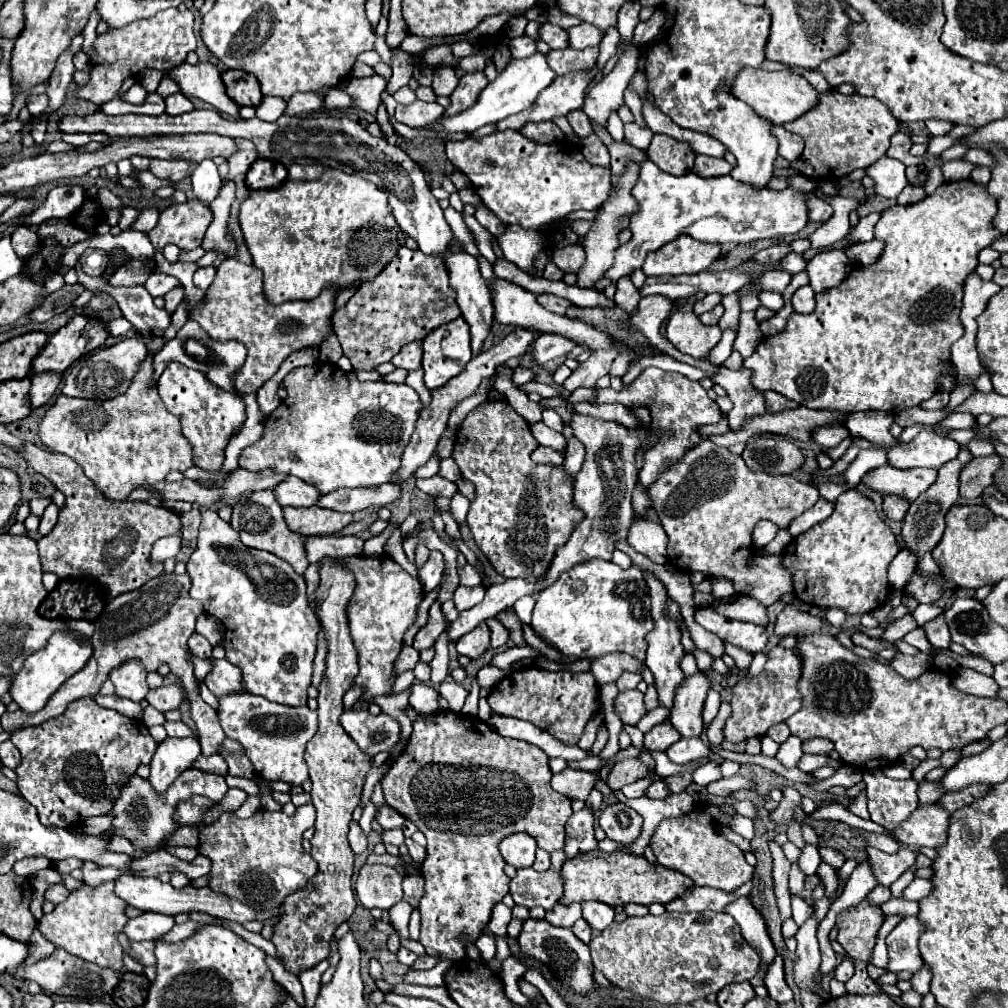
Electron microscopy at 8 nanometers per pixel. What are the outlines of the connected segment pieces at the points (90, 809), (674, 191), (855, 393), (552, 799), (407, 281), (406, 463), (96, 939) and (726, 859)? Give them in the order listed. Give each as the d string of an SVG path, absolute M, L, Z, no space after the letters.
M92 697L72 701L60 717L48 719L38 727L18 729L10 739L22 753L22 763L16 769L20 795L38 809L42 825L54 827L74 827L84 823L88 817L106 815L120 795L122 783L136 773L140 763L150 763L158 745L140 719L130 719L114 709L100 707Z
M650 159L640 163L640 173L636 187L632 187L632 197L638 201L638 211L630 217L632 239L616 249L614 263L608 273L604 273L604 277L612 281L642 267L644 257L650 251L660 249L682 233L692 235L698 241L734 247L758 239L798 233L808 221L804 193L800 191L772 191L768 187L756 189L754 185L744 185L730 175L700 177L690 171L676 177L658 169Z
M972 179L956 181L956 183L944 183L940 185L932 195L918 201L916 205L906 207L892 207L890 211L882 213L880 221L874 227L874 237L884 243L884 251L880 259L872 265L854 265L850 275L836 287L816 293L816 309L812 313L800 315L792 313L788 319L788 325L782 333L776 337L764 337L756 351L744 359L744 365L754 369L754 385L762 391L776 391L808 409L818 411L838 411L838 413L852 413L852 411L886 411L886 413L898 413L908 407L920 405L924 399L930 399L938 391L938 379L948 371L950 367L950 347L954 341L958 341L964 335L964 327L960 323L960 309L962 309L962 297L964 297L964 281L966 277L976 269L978 265L978 253L988 247L1000 233L992 227L992 217L996 215L996 197L992 197L984 185L974 183Z
M438 711L438 713L416 713L416 721L412 721L412 737L408 741L408 745L404 747L404 751L400 753L400 757L392 763L390 771L382 777L382 791L384 791L384 799L386 803L400 811L402 817L410 819L424 835L426 835L426 851L428 851L428 857L426 861L420 865L420 871L422 871L422 877L426 881L426 887L424 887L424 897L420 901L420 923L422 923L422 929L420 929L420 943L424 945L426 953L428 955L440 955L442 959L452 959L452 961L458 961L462 959L466 953L464 953L464 945L460 943L460 935L468 935L472 941L478 939L482 935L482 929L484 925L490 921L490 913L492 913L492 907L494 903L498 903L506 893L508 893L508 875L504 873L504 865L506 861L502 859L500 851L498 851L498 843L508 837L508 835L514 835L514 833L528 833L536 839L538 847L544 849L544 851L556 851L556 849L562 849L564 847L564 825L568 821L568 817L572 815L572 807L570 807L570 799L556 793L552 787L550 787L550 777L552 777L552 771L548 767L548 755L532 745L532 743L526 743L526 741L518 741L518 739L510 739L510 737L502 737L500 733L496 733L494 729L490 729L486 725L486 733L480 733L474 725L486 725L478 719L468 719L468 717L462 717L460 713L454 713L454 711Z
M402 247L392 263L370 283L360 287L352 299L334 313L332 329L338 335L344 355L350 359L356 371L374 371L378 365L392 361L392 357L410 341L424 339L432 329L450 323L460 317L460 307L456 305L456 293L448 285L448 271L438 255L424 255L422 251L412 251Z
M516 327L514 331L510 331L510 333L504 337L504 341L498 341L492 349L488 349L488 351L480 353L478 357L474 357L474 359L466 365L466 369L464 369L460 375L456 375L456 377L452 377L452 381L448 381L448 385L444 385L444 387L432 391L432 401L430 401L430 405L428 405L426 409L420 411L420 417L418 417L418 421L416 421L416 429L414 429L414 433L412 433L412 437L410 437L410 443L408 443L406 449L404 449L402 465L400 465L400 469L394 473L392 481L408 479L418 467L422 467L422 465L430 459L430 455L434 453L434 449L436 449L436 445L438 445L438 441L440 441L440 435L442 435L444 429L446 429L450 411L452 411L460 401L464 401L466 397L474 395L474 393L478 391L480 383L484 381L484 377L492 377L492 375L494 375L494 369L496 369L498 365L502 365L502 363L508 361L510 357L524 355L534 337L536 337L534 331L524 329L524 327Z
M108 881L96 889L84 887L76 893L70 893L68 899L54 907L50 915L44 915L38 921L40 933L50 939L56 947L66 949L68 953L92 961L100 967L122 967L122 947L116 939L116 933L122 931L128 917L124 915L126 903L114 895L114 883Z
M698 803L696 809L686 813L684 817L664 819L660 827L656 829L654 837L650 839L650 845L660 865L682 871L696 885L708 885L708 887L718 887L724 891L734 891L746 881L750 881L754 873L754 867L746 863L744 853L734 843L726 841L720 835L714 819L706 815L706 803Z

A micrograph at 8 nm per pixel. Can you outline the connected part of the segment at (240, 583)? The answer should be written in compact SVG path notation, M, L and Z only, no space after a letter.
M200 509L202 513L202 523L200 523L200 533L198 533L198 547L196 551L190 555L190 561L186 563L186 571L192 579L192 587L190 587L190 597L200 601L204 605L204 611L214 615L222 625L224 625L224 649L226 649L226 659L240 667L242 671L242 677L244 677L244 689L252 695L262 695L274 703L282 703L282 705L290 705L290 707L300 707L300 705L306 705L306 691L310 687L310 681L312 681L312 661L314 661L314 655L316 655L316 635L318 635L318 619L316 615L310 611L308 607L308 599L306 599L306 583L304 583L304 577L300 577L288 563L280 561L276 555L272 553L264 553L264 551L258 551L258 549L248 549L242 541L240 541L240 535L226 523L218 517L218 513L214 509Z

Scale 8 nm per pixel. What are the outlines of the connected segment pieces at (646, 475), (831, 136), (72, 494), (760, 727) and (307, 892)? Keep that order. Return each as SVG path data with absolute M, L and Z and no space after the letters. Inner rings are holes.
M656 367L644 369L630 385L624 385L622 391L598 389L596 403L622 403L634 417L636 427L628 429L630 437L640 439L640 445L648 445L648 439L658 439L654 447L640 447L642 453L642 469L638 473L638 485L642 489L650 489L652 483L660 479L668 463L680 463L688 449L692 449L690 437L700 425L718 423L722 419L722 411L716 401L712 401L698 381L690 381L688 377L672 371L662 371Z
M830 91L822 95L814 109L782 127L800 135L806 143L802 157L792 163L792 167L812 179L836 181L854 169L864 169L880 159L890 147L892 135L900 131L900 121L892 117L888 105L882 105L882 101L876 101L874 97L860 97L858 93L842 95L838 91Z
M26 443L22 457L66 495L66 507L60 511L56 527L38 541L44 571L52 571L60 579L94 579L106 587L108 597L134 591L164 574L163 564L149 564L149 558L156 539L182 533L182 521L176 511L152 507L146 501L108 501L70 457L40 449L34 443Z
M774 647L768 651L768 657L768 663L756 679L742 679L732 689L732 717L724 725L726 739L732 743L764 735L772 725L786 721L800 709L800 693L796 689L796 681L800 677L800 657L796 649Z
M324 559L320 571L320 589L318 597L318 619L326 629L328 639L328 669L324 673L324 681L320 685L318 695L318 733L308 741L304 759L310 769L312 781L312 803L316 807L316 833L310 839L312 851L310 855L318 861L318 873L308 881L308 885L292 895L288 895L280 907L278 923L272 927L272 943L280 955L280 963L286 971L300 975L306 969L312 969L320 961L330 955L330 941L334 931L352 917L356 909L354 893L352 893L352 865L354 853L348 845L348 829L352 811L360 803L360 793L364 785L364 777L370 771L370 757L360 751L360 747L348 737L348 733L340 725L340 715L344 713L342 697L352 687L352 679L358 673L356 649L352 645L348 619L346 619L346 603L350 601L354 591L354 577L348 569L340 567L336 559Z

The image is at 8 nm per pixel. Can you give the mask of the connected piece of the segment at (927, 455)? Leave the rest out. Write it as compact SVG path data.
M930 426L910 443L888 449L888 463L896 469L912 467L932 467L940 469L944 463L952 461L960 451L960 445L952 439L944 439L932 433Z

